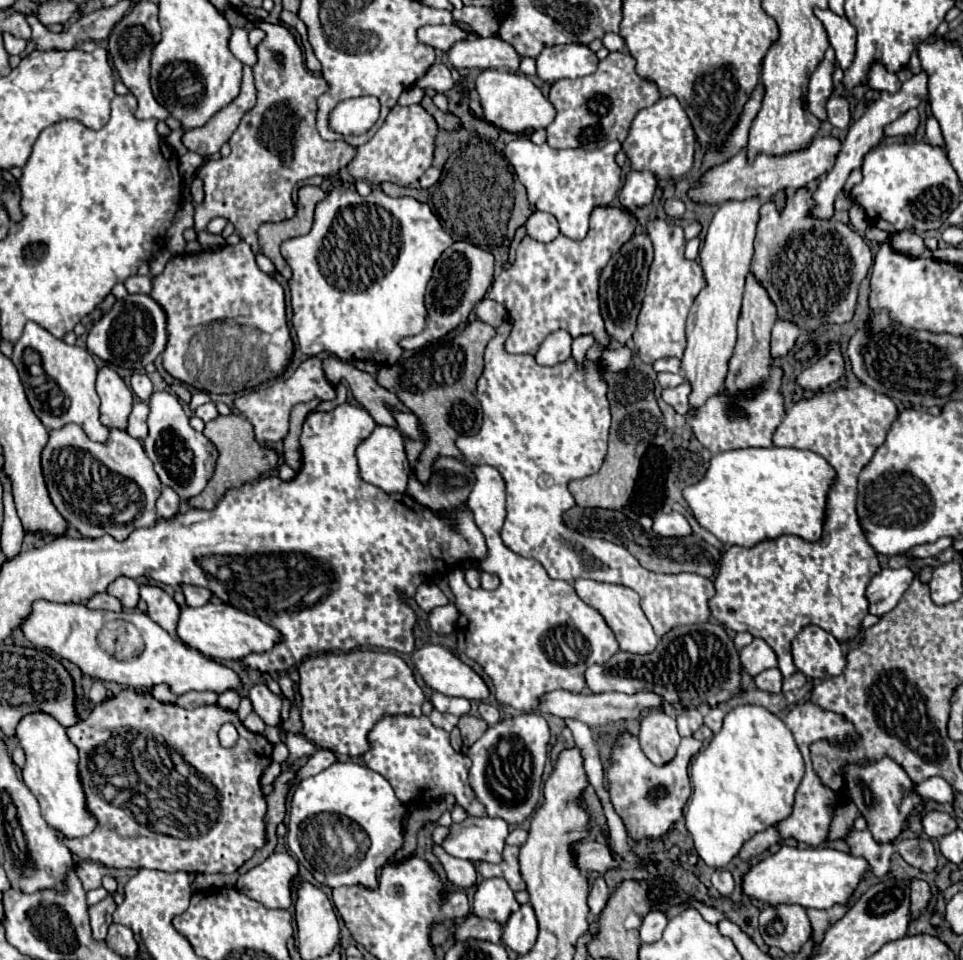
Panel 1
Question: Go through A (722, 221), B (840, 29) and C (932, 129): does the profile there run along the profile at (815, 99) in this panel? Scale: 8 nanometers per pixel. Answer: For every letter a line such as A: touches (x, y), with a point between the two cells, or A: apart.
A: apart
B: touches (834, 54)
C: apart

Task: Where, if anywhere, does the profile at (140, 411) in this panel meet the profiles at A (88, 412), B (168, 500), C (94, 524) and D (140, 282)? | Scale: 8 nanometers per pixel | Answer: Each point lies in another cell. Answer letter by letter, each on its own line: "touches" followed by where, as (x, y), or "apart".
A: apart
B: apart
C: touches (133, 436)
D: apart

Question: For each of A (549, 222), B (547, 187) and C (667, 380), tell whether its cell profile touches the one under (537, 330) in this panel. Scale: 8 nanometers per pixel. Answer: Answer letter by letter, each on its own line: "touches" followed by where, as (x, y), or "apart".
A: touches (541, 240)
B: touches (588, 224)
C: apart

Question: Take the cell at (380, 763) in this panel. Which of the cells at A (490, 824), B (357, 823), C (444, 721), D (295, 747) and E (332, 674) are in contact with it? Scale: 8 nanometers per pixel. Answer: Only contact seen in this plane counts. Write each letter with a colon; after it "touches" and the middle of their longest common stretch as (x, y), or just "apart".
A: touches (477, 816)
B: touches (387, 781)
C: touches (437, 726)
D: apart
E: touches (380, 720)

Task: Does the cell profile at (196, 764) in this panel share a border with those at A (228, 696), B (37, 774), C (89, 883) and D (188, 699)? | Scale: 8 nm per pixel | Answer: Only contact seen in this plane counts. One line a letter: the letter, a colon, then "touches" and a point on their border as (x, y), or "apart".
A: touches (226, 707)
B: touches (82, 790)
C: touches (98, 862)
D: touches (195, 706)

